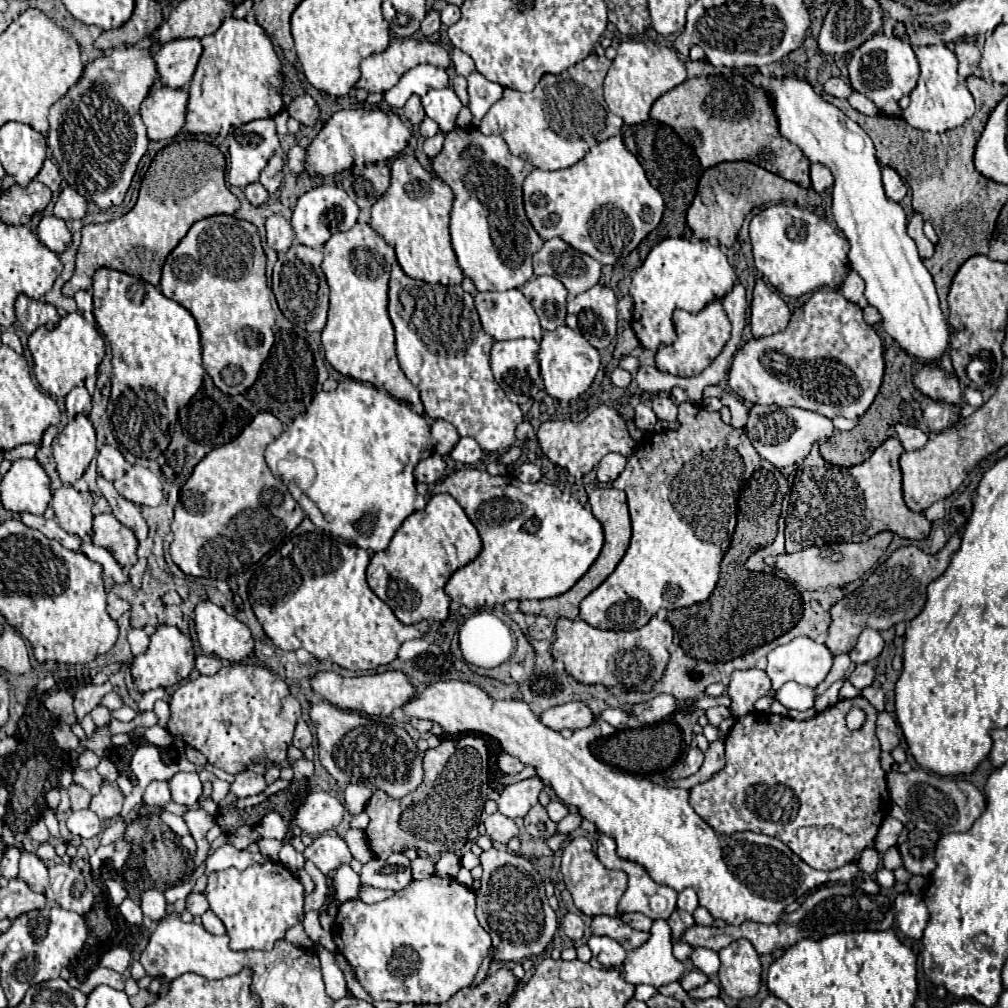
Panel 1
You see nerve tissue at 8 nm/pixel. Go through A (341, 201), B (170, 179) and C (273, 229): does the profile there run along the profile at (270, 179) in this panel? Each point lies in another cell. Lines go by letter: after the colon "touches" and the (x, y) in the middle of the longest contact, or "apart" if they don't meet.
A: apart
B: apart
C: apart

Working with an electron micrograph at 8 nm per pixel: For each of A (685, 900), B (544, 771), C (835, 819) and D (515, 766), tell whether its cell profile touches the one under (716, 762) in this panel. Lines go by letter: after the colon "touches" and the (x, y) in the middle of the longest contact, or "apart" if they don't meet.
A: apart
B: touches (676, 787)
C: touches (715, 772)
D: apart

